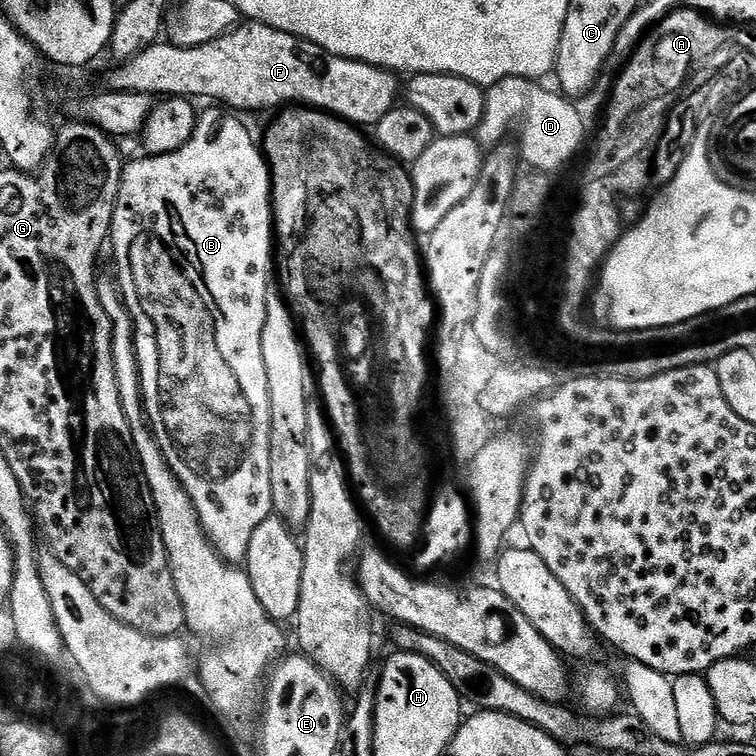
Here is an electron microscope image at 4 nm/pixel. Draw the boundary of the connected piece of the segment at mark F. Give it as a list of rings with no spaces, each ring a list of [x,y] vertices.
[[[241,22],[222,38],[206,42],[206,46],[179,48],[167,42],[157,42],[139,52],[134,58],[117,63],[115,67],[108,76],[107,91],[133,92],[153,98],[201,96],[202,99],[208,100],[204,102],[215,102],[240,114],[264,112],[267,108],[280,110],[285,106],[307,106],[328,112],[332,116],[339,116],[349,124],[375,126],[398,104],[397,73],[366,62],[335,56],[322,50],[322,46],[314,42],[259,22]]]

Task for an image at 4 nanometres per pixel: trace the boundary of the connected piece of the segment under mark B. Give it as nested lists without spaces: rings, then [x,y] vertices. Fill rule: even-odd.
[[[208,106],[208,108],[199,113],[196,118],[194,132],[190,138],[190,142],[186,142],[186,146],[182,146],[178,150],[174,150],[170,154],[162,154],[161,156],[144,156],[136,160],[133,164],[125,163],[120,173],[120,193],[116,199],[116,209],[114,210],[114,218],[112,219],[112,231],[110,233],[110,249],[112,248],[112,256],[116,259],[116,276],[120,295],[124,298],[124,304],[128,307],[128,312],[132,315],[132,326],[136,334],[136,357],[138,358],[138,366],[140,367],[140,389],[144,395],[144,415],[147,416],[149,425],[152,429],[153,436],[156,437],[158,446],[162,450],[162,454],[168,468],[178,478],[178,482],[184,490],[198,518],[200,525],[204,527],[204,532],[208,536],[208,541],[214,546],[214,550],[224,560],[228,561],[233,566],[240,566],[247,561],[248,558],[248,543],[254,534],[254,530],[258,530],[258,526],[262,526],[262,522],[266,522],[268,517],[273,515],[272,511],[272,495],[270,494],[270,390],[266,382],[266,362],[262,362],[262,326],[266,326],[266,294],[270,287],[268,275],[273,275],[274,272],[274,225],[272,222],[272,173],[268,171],[268,162],[264,159],[264,154],[259,143],[252,141],[252,136],[248,133],[248,128],[243,124],[239,115],[233,114],[231,111],[225,110],[220,106]]]

